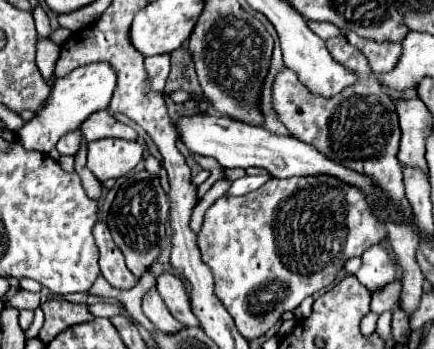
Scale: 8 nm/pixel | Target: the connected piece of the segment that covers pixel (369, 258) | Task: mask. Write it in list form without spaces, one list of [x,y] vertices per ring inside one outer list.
[[[373,245],[361,255],[361,259],[363,259],[363,265],[355,273],[355,277],[369,291],[375,291],[377,287],[387,285],[393,279],[399,279],[399,269],[397,269],[395,261],[391,259],[391,255],[385,247]]]

